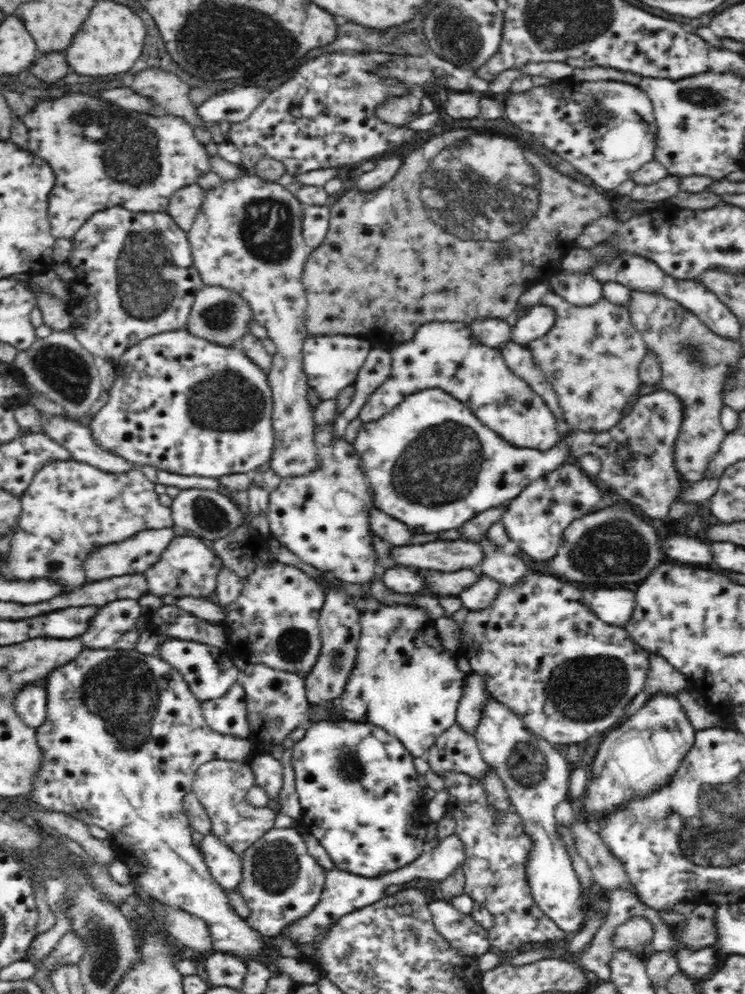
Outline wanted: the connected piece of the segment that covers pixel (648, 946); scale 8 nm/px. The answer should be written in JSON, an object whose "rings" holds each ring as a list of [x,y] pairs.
{"rings":[[[636,915],[628,918],[622,926],[616,928],[612,943],[617,949],[629,950],[645,960],[655,951],[651,943],[653,934],[654,929],[652,929],[650,919]]]}

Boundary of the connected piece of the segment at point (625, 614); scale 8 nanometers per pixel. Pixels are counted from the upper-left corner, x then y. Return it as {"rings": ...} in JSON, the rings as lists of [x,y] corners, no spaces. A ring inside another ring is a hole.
{"rings":[[[584,590],[585,603],[597,618],[610,625],[622,627],[630,623],[636,600],[630,590]]]}

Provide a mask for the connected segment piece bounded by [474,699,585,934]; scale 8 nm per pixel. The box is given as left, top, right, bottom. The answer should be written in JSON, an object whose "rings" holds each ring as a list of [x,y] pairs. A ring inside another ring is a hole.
{"rings":[[[495,699],[485,705],[474,737],[482,758],[489,767],[494,767],[494,771],[502,779],[512,810],[521,819],[524,835],[530,837],[525,876],[536,904],[567,934],[580,930],[585,915],[582,910],[580,879],[572,867],[572,859],[564,840],[556,831],[558,825],[554,817],[556,806],[568,796],[569,776],[573,765],[552,743],[534,735],[521,717]]]}

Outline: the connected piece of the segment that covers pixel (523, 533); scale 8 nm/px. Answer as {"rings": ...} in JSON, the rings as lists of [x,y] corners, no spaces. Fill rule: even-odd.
{"rings":[[[576,463],[560,465],[544,477],[531,482],[522,492],[506,505],[501,521],[509,536],[518,544],[520,551],[534,561],[545,563],[558,554],[564,531],[577,518],[593,513],[594,508],[604,500],[607,491],[603,490],[591,476]]]}

